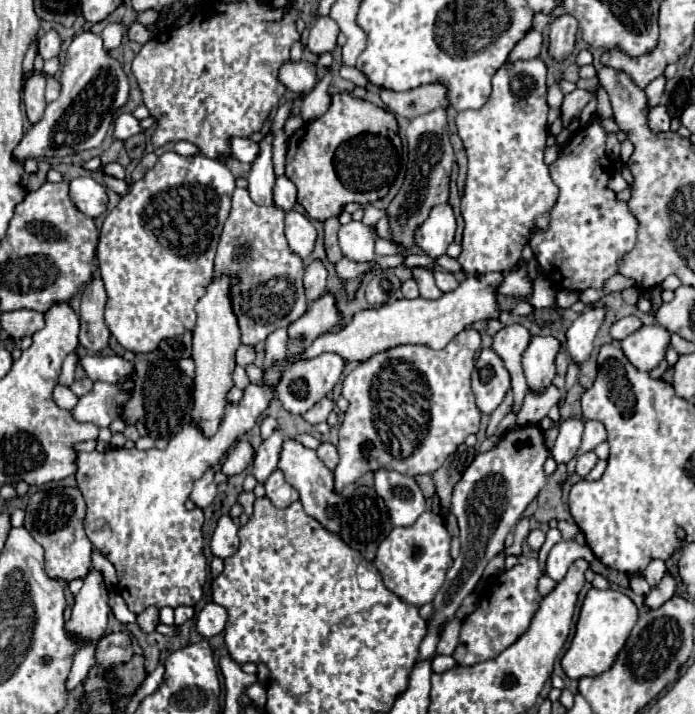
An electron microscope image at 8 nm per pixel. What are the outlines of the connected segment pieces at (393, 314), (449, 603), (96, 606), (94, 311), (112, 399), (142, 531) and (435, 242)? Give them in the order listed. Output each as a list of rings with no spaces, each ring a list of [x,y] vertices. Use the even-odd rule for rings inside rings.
[[[487,272],[481,276],[465,278],[457,290],[443,294],[439,300],[395,300],[391,304],[383,304],[379,308],[369,308],[357,312],[349,324],[339,330],[325,332],[313,340],[313,344],[299,356],[301,360],[315,358],[323,352],[339,354],[345,362],[365,362],[371,356],[391,350],[403,344],[423,344],[433,350],[445,348],[453,336],[457,336],[465,326],[471,326],[477,320],[499,318],[499,310],[495,304],[495,290],[503,280],[501,272]]]
[[[519,426],[515,430],[509,430],[493,450],[477,454],[473,464],[455,484],[451,512],[457,516],[461,528],[461,554],[447,570],[445,584],[433,600],[433,614],[427,620],[427,634],[419,644],[417,662],[431,660],[437,654],[435,650],[445,624],[455,618],[455,612],[459,610],[463,598],[469,596],[481,580],[487,562],[503,550],[505,536],[519,522],[529,502],[537,498],[539,490],[545,486],[547,476],[543,472],[543,462],[547,458],[549,450],[545,446],[541,430],[537,426]]]
[[[91,568],[83,578],[83,588],[75,596],[73,614],[65,628],[83,640],[97,640],[107,628],[109,612],[109,594],[103,576]]]
[[[97,276],[83,288],[81,310],[79,310],[79,316],[81,316],[79,344],[95,352],[107,348],[107,340],[111,336],[103,320],[105,300],[107,300],[105,286],[103,286],[103,280]]]
[[[95,382],[93,388],[79,398],[79,404],[71,410],[79,422],[93,422],[97,426],[109,426],[113,418],[123,414],[127,396],[117,386],[107,382]]]
[[[289,360],[275,364],[263,370],[263,380],[259,384],[249,384],[243,390],[243,398],[237,404],[227,402],[219,430],[213,436],[205,436],[197,422],[187,422],[179,434],[175,434],[165,450],[127,450],[127,448],[109,448],[107,452],[79,452],[77,454],[77,484],[87,502],[85,530],[87,538],[97,550],[115,566],[119,576],[121,596],[127,602],[129,610],[139,614],[147,606],[195,606],[203,596],[203,584],[207,576],[203,539],[203,511],[200,508],[188,510],[185,502],[189,500],[191,486],[205,470],[215,468],[227,450],[245,436],[257,422],[257,418],[267,410],[274,398],[273,388],[281,382],[283,372],[287,370]]]
[[[449,204],[431,208],[425,222],[415,230],[415,244],[431,258],[443,256],[455,236],[455,216]]]

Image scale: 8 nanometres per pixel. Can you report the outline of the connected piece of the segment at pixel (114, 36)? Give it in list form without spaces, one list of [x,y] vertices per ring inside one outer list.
[[[117,22],[117,24],[107,24],[105,30],[101,32],[105,50],[115,50],[115,48],[121,44],[121,36],[123,36],[123,32],[127,32],[127,26],[123,26],[121,22]]]

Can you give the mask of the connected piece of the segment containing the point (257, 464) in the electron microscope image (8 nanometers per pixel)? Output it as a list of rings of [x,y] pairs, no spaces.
[[[279,428],[273,432],[271,438],[267,438],[267,440],[261,442],[259,452],[257,452],[255,460],[253,460],[253,470],[251,470],[251,474],[255,476],[255,480],[259,484],[265,484],[265,480],[277,470],[281,442],[283,442],[283,434],[281,434]]]

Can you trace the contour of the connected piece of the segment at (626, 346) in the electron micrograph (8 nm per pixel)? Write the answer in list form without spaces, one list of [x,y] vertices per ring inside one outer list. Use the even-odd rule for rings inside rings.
[[[643,326],[621,342],[627,360],[641,372],[651,372],[665,360],[671,334],[661,326]]]

